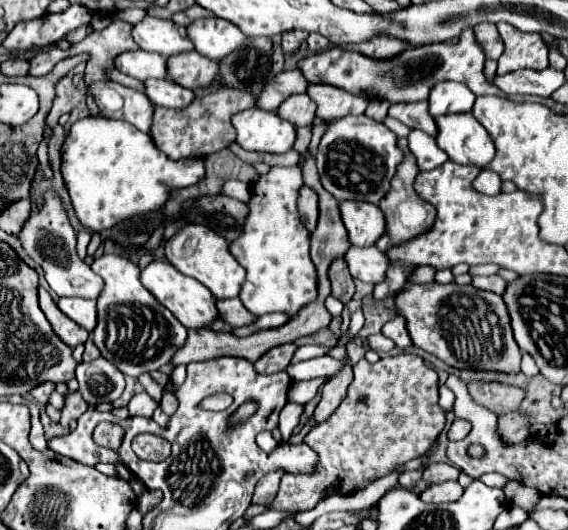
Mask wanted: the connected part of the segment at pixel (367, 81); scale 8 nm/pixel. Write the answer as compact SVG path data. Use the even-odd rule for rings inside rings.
M468 27L462 31L462 37L456 45L448 43L430 43L422 47L412 47L394 59L388 61L376 61L370 57L364 57L356 51L342 51L338 47L330 47L326 51L308 53L298 61L298 69L302 75L306 75L306 81L310 83L328 83L334 87L342 87L354 95L360 95L364 99L380 99L388 103L412 103L412 101L424 101L428 99L428 91L438 81L460 81L470 87L474 95L498 95L521 103L532 101L533 96L509 97L500 91L498 87L490 85L484 79L482 67L484 67L484 51L476 43L474 29Z

